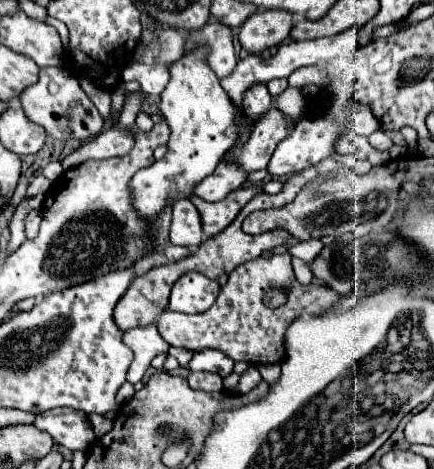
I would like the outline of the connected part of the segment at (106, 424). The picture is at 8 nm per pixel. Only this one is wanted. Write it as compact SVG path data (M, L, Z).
M89 414L89 420L91 420L91 426L93 426L97 438L103 436L103 432L109 432L109 430L111 430L111 424L113 424L111 420L107 420L107 418L101 416L101 414Z

